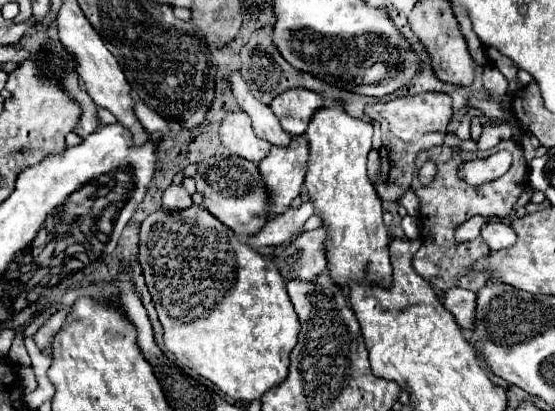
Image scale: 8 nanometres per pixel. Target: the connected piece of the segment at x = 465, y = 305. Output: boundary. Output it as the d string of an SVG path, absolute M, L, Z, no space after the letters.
M452 287L444 293L442 305L454 315L458 327L464 331L464 335L470 335L470 329L474 325L474 311L476 311L476 301L474 293L468 289L458 289Z

